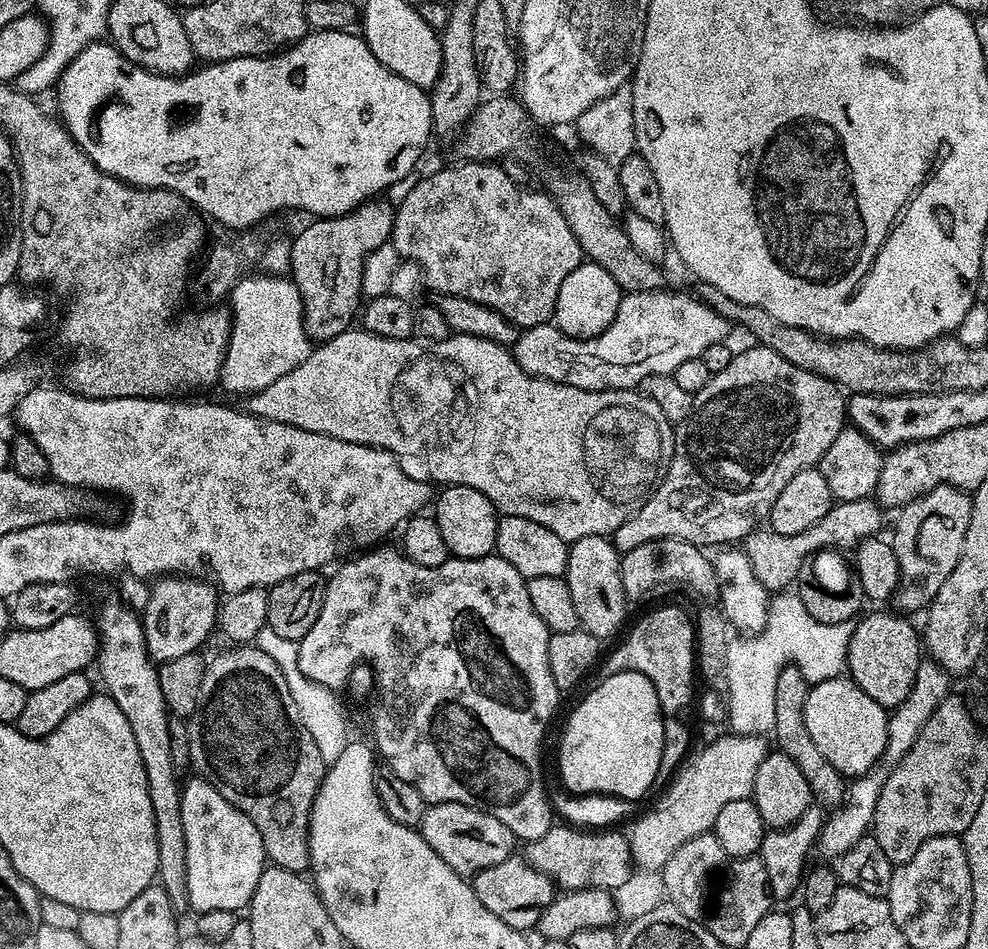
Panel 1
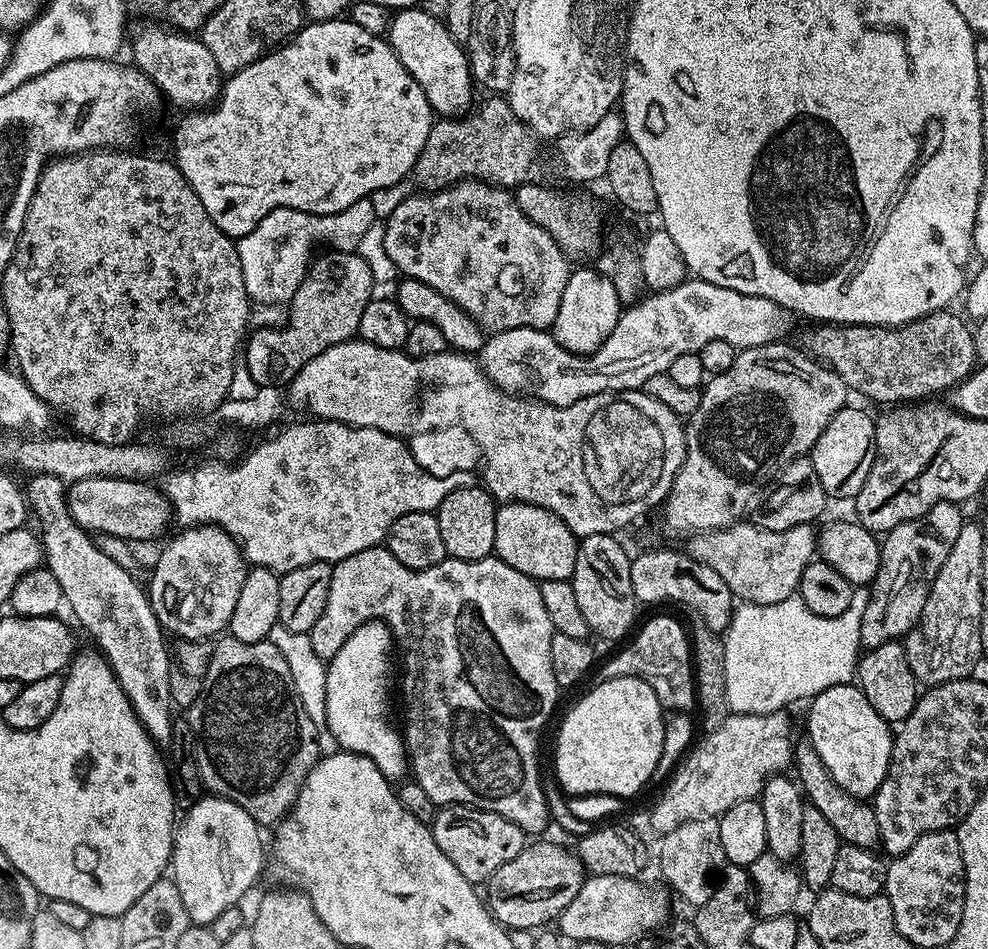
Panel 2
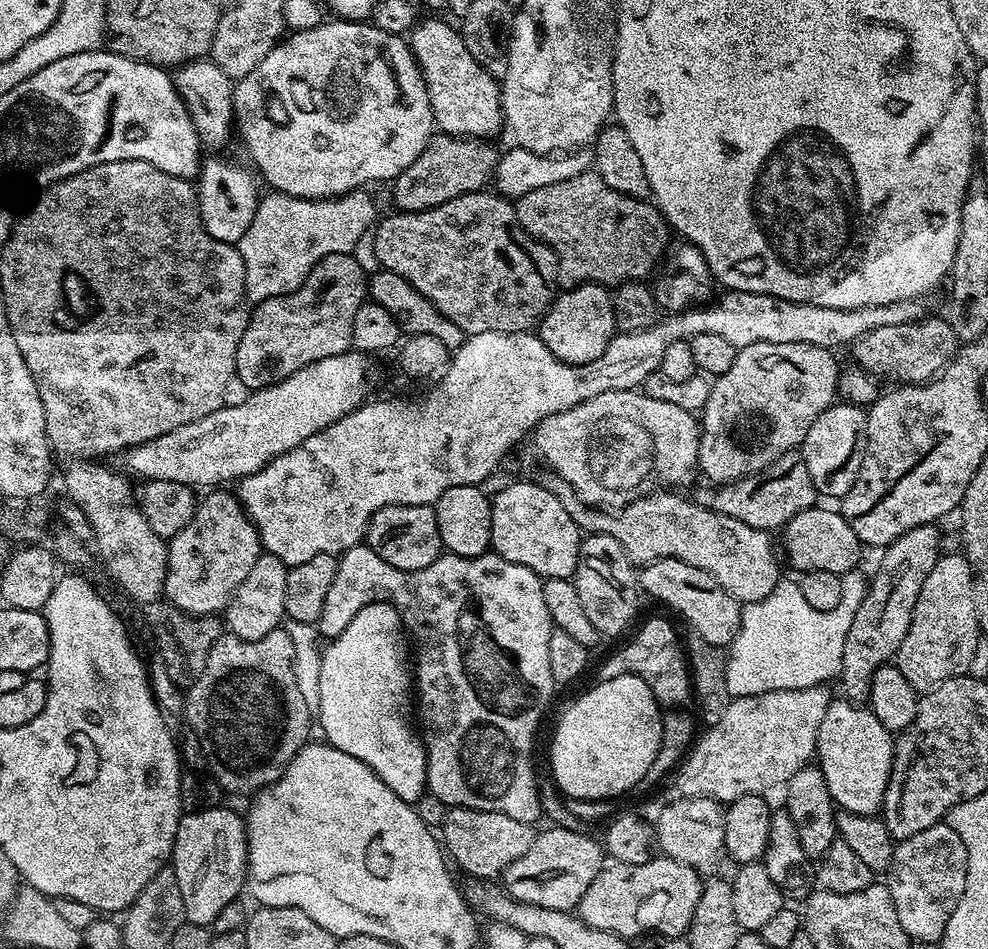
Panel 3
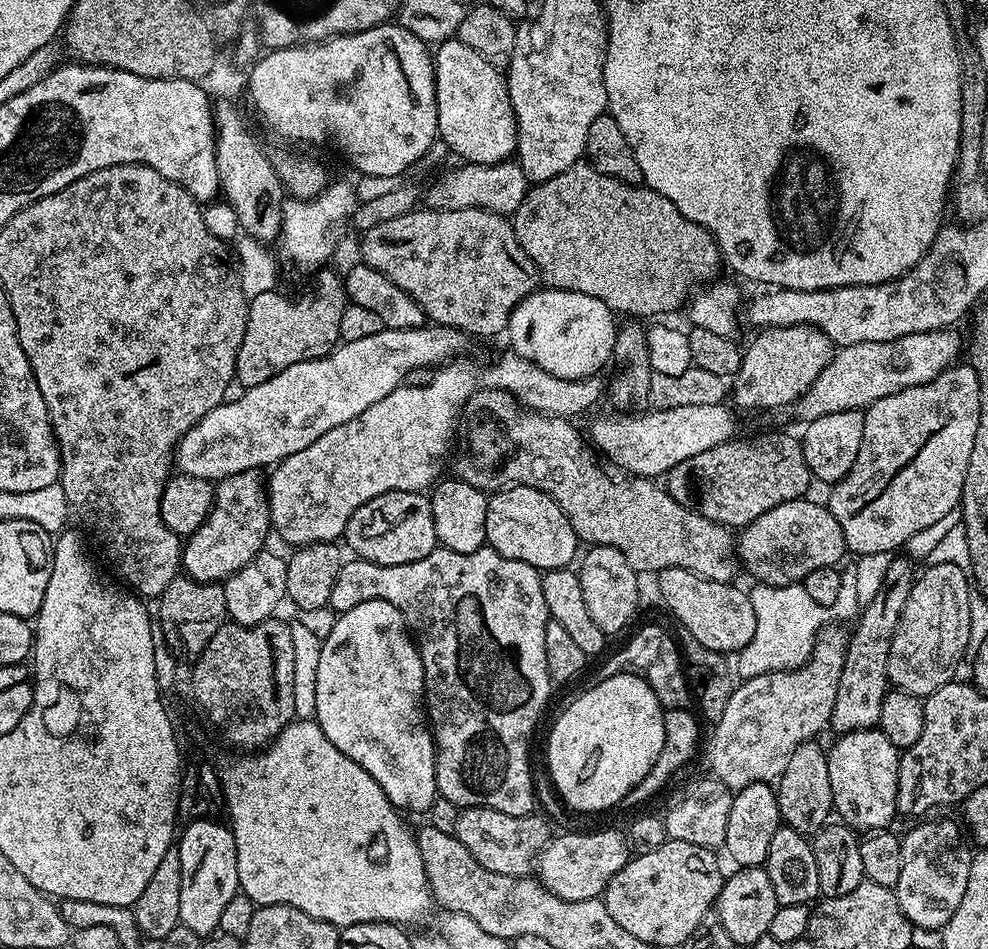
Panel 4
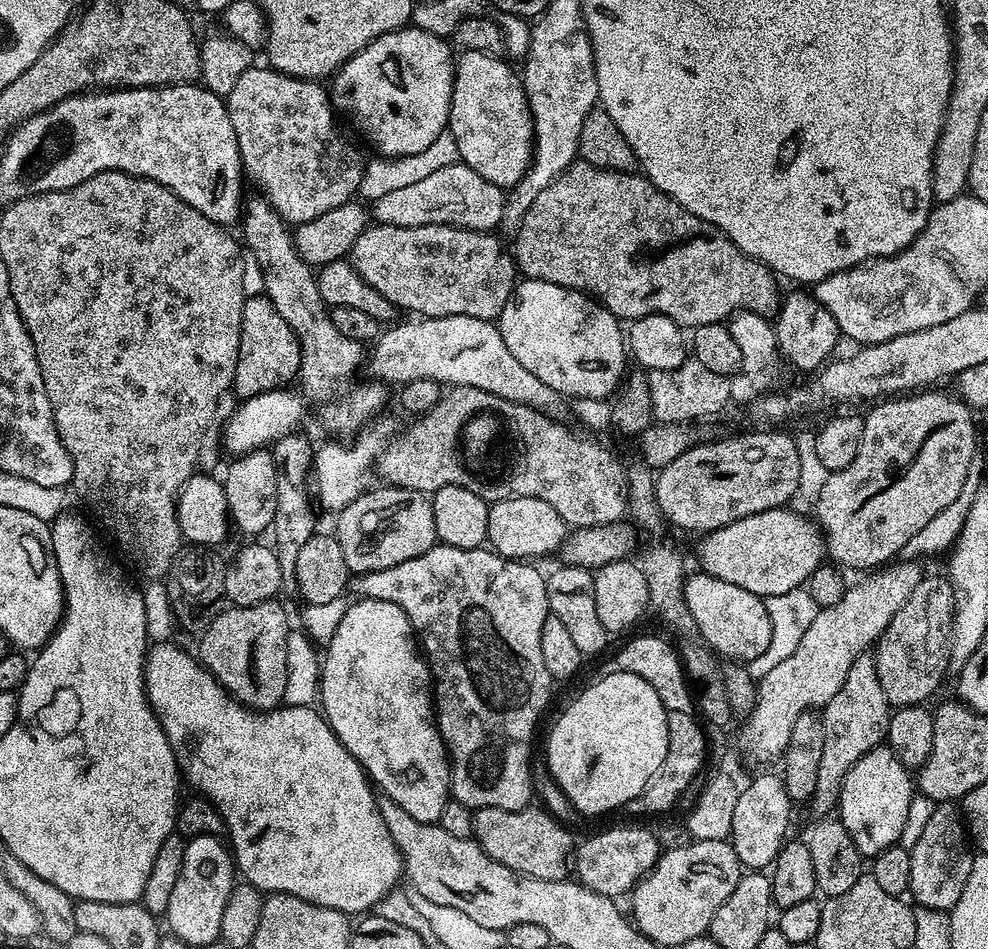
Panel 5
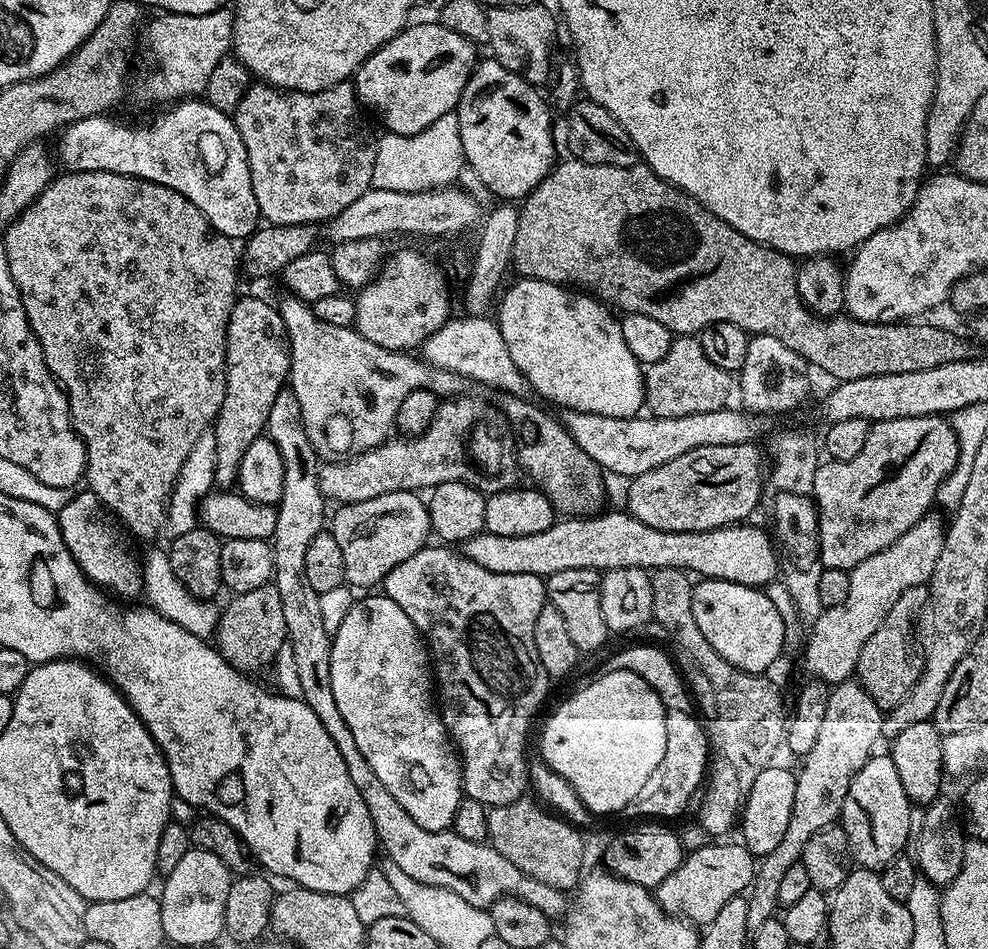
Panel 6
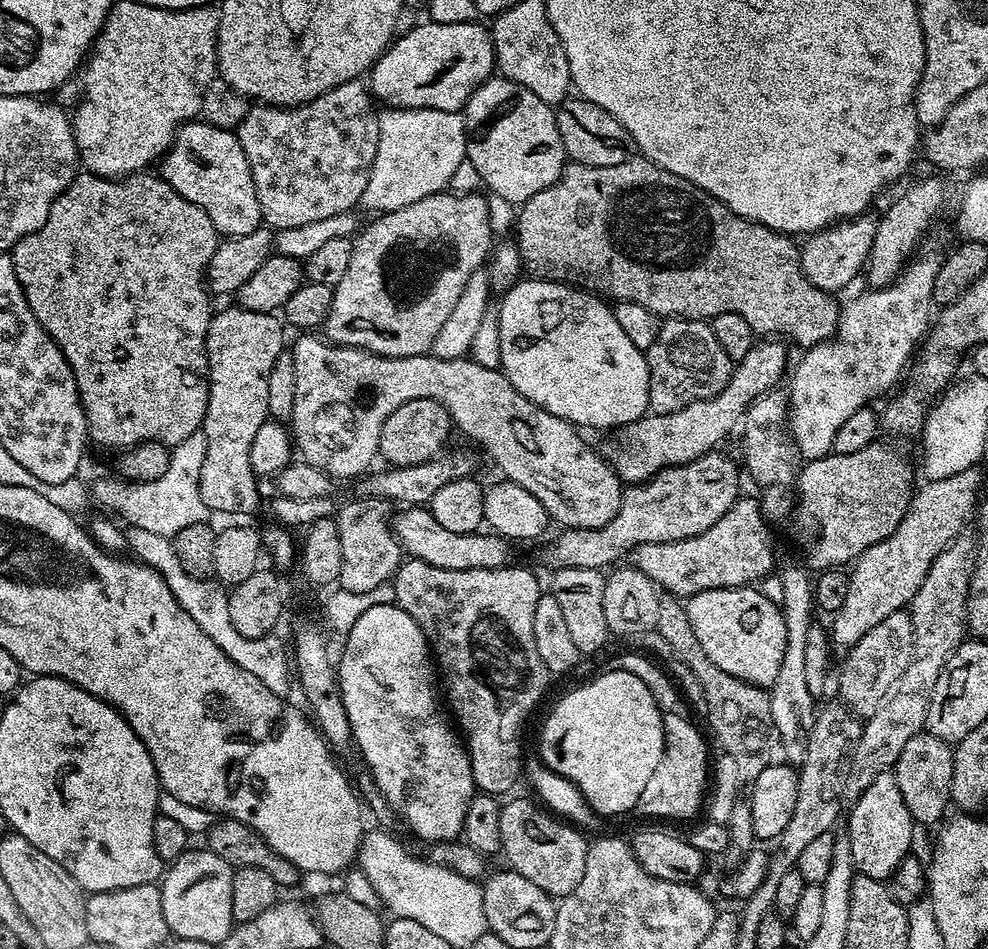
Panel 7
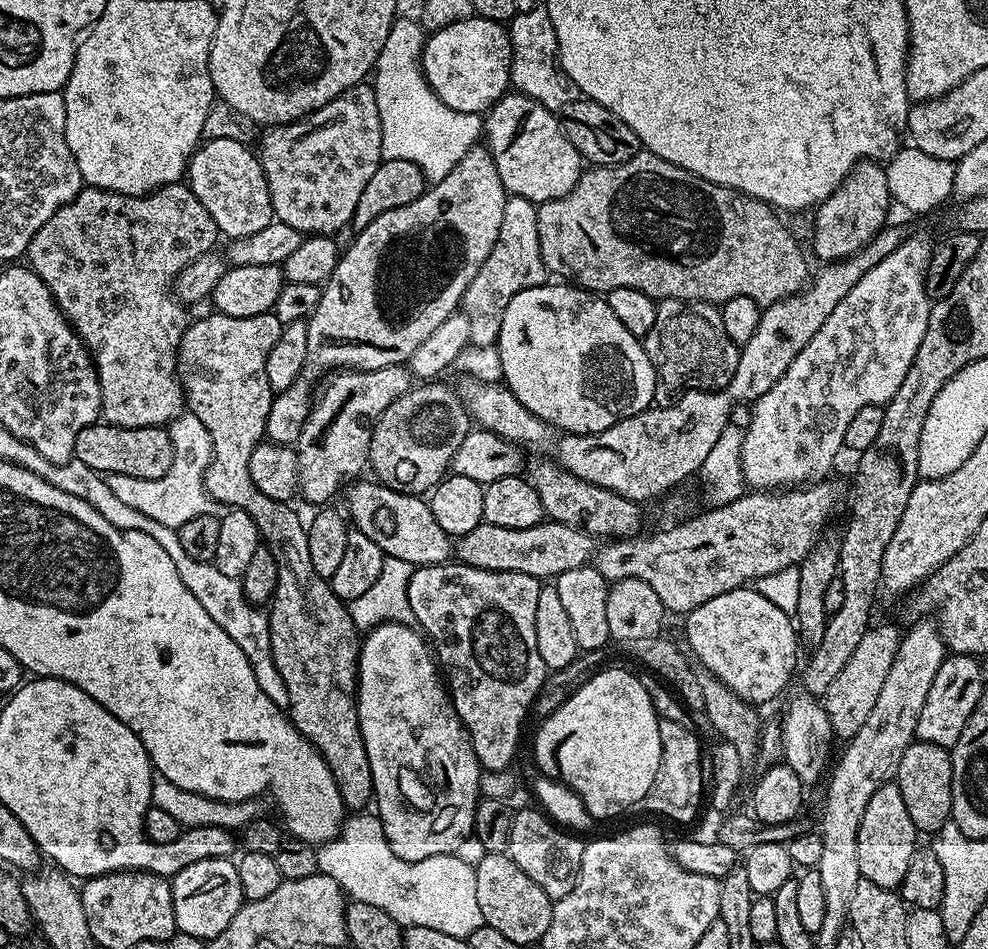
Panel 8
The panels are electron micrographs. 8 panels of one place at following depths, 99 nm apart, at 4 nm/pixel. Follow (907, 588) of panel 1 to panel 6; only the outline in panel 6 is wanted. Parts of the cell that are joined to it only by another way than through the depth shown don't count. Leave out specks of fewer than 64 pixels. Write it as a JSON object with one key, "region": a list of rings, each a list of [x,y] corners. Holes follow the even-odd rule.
{"region":[[[855,678],[843,680],[829,691],[826,715],[822,717],[822,726],[818,729],[818,742],[814,742],[810,754],[802,758],[801,764],[804,765],[796,772],[794,810],[790,810],[786,834],[782,834],[782,842],[778,842],[778,846],[774,846],[774,850],[770,850],[770,854],[757,863],[752,887],[746,893],[746,926],[749,933],[758,930],[762,922],[773,919],[775,912],[772,911],[778,908],[778,885],[786,870],[799,864],[806,842],[810,842],[818,830],[839,821],[850,782],[877,751],[876,743],[882,740],[885,715],[885,709],[880,708],[870,694],[866,694],[860,681]]]}

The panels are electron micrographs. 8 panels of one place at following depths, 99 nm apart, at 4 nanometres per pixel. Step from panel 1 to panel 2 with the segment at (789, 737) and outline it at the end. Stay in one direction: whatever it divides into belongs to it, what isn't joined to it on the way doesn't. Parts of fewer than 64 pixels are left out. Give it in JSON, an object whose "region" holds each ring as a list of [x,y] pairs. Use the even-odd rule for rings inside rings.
{"region":[[[801,742],[801,744],[795,745],[795,768],[795,779],[801,787],[807,803],[818,809],[828,819],[830,826],[834,826],[834,830],[840,835],[843,843],[870,849],[875,849],[879,845],[880,831],[875,807],[867,799],[846,794],[846,790],[842,790],[838,786],[838,782],[834,782],[830,770],[826,770],[826,766],[818,758],[818,750],[814,750],[812,744]]]}

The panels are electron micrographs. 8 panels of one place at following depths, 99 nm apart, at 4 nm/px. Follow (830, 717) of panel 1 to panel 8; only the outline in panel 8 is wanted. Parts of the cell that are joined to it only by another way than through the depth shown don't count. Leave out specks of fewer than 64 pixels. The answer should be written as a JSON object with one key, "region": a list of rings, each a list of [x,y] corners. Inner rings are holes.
{"region":[[[893,782],[874,790],[874,798],[866,802],[866,814],[862,814],[862,822],[858,826],[858,870],[861,877],[874,882],[874,886],[899,889],[902,878],[906,878],[910,858],[918,851],[916,839],[916,827],[914,822],[910,822],[906,802],[902,802],[898,786]]]}

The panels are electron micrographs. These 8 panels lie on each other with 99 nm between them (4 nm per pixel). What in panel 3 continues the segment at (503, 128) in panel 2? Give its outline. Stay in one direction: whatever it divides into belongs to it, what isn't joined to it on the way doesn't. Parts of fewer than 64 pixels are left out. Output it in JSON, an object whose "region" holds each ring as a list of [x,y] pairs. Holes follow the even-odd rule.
{"region":[[[433,135],[420,157],[410,162],[410,166],[406,166],[391,185],[395,207],[402,212],[421,212],[442,206],[462,194],[485,191],[493,183],[498,159],[498,152],[488,144],[491,143],[487,139]]]}

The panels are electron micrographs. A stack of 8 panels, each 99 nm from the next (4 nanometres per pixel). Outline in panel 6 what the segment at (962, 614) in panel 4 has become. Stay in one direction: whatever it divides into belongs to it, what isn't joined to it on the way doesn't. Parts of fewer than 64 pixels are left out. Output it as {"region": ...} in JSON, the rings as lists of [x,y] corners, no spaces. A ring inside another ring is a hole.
{"region":[[[919,584],[906,590],[906,594],[902,594],[902,598],[894,602],[894,606],[890,606],[890,614],[886,614],[878,630],[874,630],[874,634],[870,634],[870,638],[866,638],[862,645],[862,654],[858,654],[854,676],[860,681],[866,694],[870,694],[874,702],[878,702],[880,708],[887,710],[898,706],[898,702],[908,696],[916,677],[922,674],[924,653],[919,643],[912,643],[916,640],[916,615],[923,608],[925,611],[929,604],[930,592],[925,585]]]}

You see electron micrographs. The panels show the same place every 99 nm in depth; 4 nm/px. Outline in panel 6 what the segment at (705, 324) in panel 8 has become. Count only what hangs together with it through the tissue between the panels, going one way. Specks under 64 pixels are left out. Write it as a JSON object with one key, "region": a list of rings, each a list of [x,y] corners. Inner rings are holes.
{"region":[[[676,336],[672,341],[670,350],[666,350],[664,358],[658,358],[658,362],[647,365],[643,369],[644,374],[644,402],[647,411],[658,418],[682,418],[686,414],[706,414],[729,403],[728,395],[734,392],[733,373],[726,370],[718,370],[710,358],[706,358],[706,352],[702,350],[699,339],[696,336]]]}

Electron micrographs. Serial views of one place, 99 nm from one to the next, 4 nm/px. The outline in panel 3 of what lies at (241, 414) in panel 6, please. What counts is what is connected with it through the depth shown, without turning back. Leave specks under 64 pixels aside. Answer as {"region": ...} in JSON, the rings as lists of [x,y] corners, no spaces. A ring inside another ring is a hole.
{"region":[[[336,253],[322,258],[322,260],[318,261],[317,264],[313,266],[313,269],[310,270],[309,276],[305,278],[305,281],[292,293],[262,301],[251,309],[248,325],[242,334],[242,342],[238,342],[235,379],[246,382],[246,386],[250,390],[264,388],[267,384],[277,384],[279,380],[285,380],[290,374],[302,370],[302,366],[310,366],[310,362],[321,360],[322,358],[330,358],[334,354],[342,354],[343,352],[349,351],[349,349],[352,348],[352,335],[354,334],[354,313],[357,312],[358,306],[364,304],[367,296],[368,280],[366,279],[366,273],[362,270],[362,266],[358,266],[355,256],[346,253]]]}

